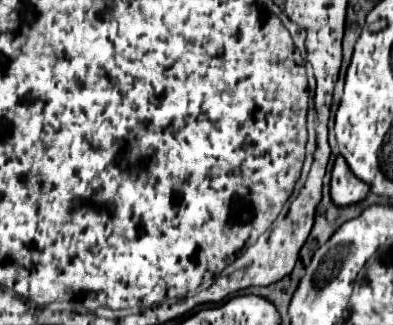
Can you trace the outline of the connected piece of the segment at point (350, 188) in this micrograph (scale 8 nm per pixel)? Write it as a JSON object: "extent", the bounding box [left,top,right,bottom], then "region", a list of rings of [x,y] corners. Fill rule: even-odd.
{"extent":[331,156,369,206],"region":[[[339,156],[333,166],[331,176],[331,198],[337,206],[349,206],[355,202],[361,202],[369,194],[369,184],[363,180],[357,180],[353,172],[349,172],[349,166],[345,164],[345,158]]]}

